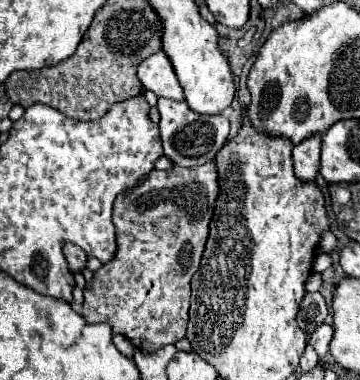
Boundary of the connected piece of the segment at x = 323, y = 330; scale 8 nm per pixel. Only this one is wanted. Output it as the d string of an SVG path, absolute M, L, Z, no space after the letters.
M320 324L320 326L314 330L314 334L310 336L310 344L314 346L314 350L318 352L320 358L324 358L324 356L328 354L328 346L330 346L332 336L334 336L334 330L332 330L332 326L328 326L328 324Z

